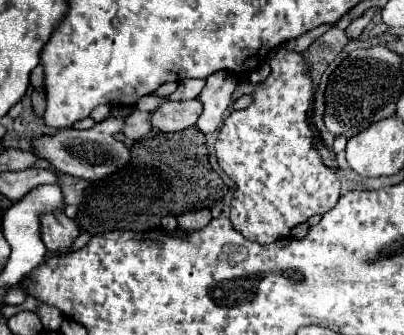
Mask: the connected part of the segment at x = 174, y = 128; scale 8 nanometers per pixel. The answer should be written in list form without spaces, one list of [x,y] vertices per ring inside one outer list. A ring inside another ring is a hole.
[[[193,98],[185,102],[165,102],[151,112],[151,130],[159,132],[181,132],[189,126],[195,126],[203,104]]]

